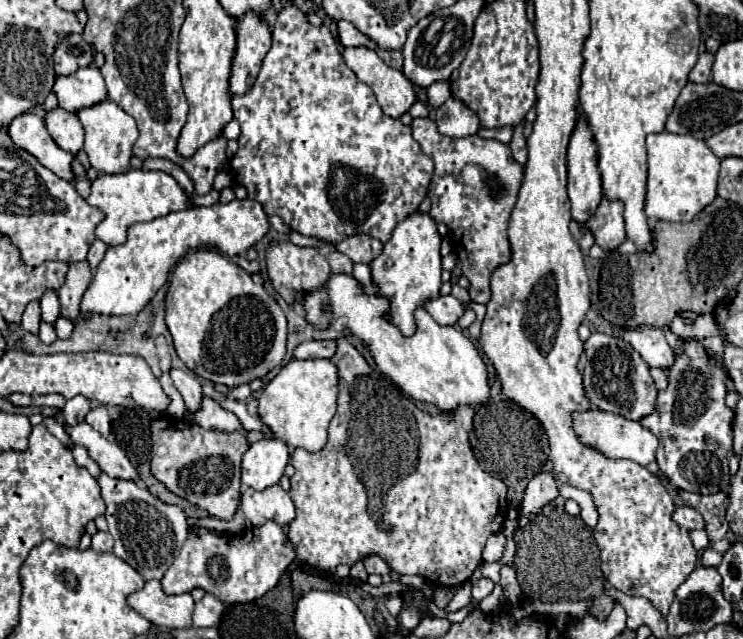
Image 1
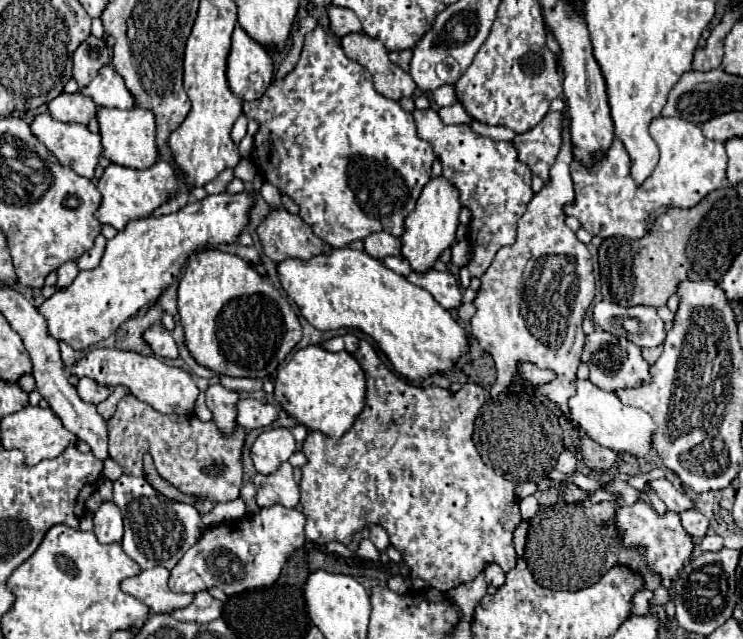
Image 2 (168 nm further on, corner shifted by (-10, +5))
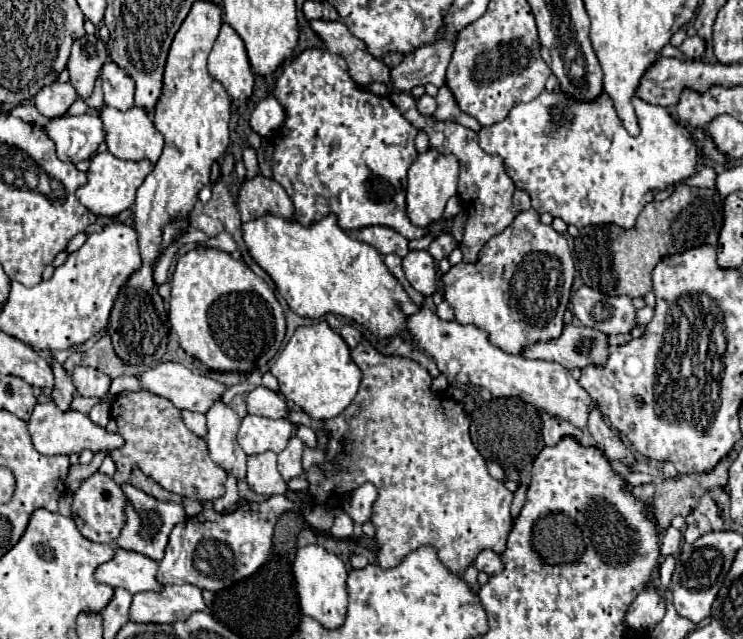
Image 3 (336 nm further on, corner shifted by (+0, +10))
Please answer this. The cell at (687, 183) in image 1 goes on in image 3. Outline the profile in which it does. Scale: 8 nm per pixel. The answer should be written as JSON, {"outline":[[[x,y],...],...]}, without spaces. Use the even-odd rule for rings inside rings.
{"outline":[[[555,88],[551,94],[543,92],[527,104],[517,104],[503,122],[481,128],[479,146],[487,154],[499,154],[505,160],[507,174],[513,178],[517,188],[529,192],[531,204],[537,212],[549,212],[551,216],[559,216],[563,222],[577,228],[615,224],[631,230],[637,216],[653,201],[656,192],[685,182],[695,174],[699,158],[703,158],[699,146],[691,138],[691,130],[683,126],[667,108],[651,106],[641,98],[633,98],[633,108],[641,126],[641,134],[635,138],[623,128],[607,94],[601,94],[595,102],[585,104],[571,100]]]}

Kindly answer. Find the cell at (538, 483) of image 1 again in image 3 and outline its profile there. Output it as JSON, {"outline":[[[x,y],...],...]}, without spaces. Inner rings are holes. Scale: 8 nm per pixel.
{"outline":[[[541,414],[541,420],[543,420],[543,440],[547,446],[555,446],[565,436],[571,436],[583,444],[583,438],[585,438],[583,430],[571,426],[569,422],[561,422],[557,418],[551,418],[549,414]]]}

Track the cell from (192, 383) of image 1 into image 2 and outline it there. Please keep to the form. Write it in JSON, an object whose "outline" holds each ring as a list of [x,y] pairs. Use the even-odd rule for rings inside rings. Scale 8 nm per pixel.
{"outline":[[[215,383],[205,391],[205,403],[213,411],[213,421],[223,435],[231,435],[235,429],[239,429],[237,423],[239,399],[241,399],[239,391],[225,389],[221,383]]]}

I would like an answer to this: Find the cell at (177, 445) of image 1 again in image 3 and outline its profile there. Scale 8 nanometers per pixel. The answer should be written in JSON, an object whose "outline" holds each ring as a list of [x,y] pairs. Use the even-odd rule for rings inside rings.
{"outline":[[[145,390],[121,392],[111,404],[111,418],[117,422],[117,432],[125,440],[121,448],[111,450],[109,454],[117,466],[113,476],[117,484],[125,484],[137,466],[165,490],[199,502],[211,502],[225,494],[227,472],[209,458],[205,440],[185,426],[181,410],[177,410],[169,400]]]}

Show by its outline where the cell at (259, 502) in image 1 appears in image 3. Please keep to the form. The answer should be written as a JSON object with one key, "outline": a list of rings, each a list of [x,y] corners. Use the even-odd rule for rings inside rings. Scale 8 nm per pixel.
{"outline":[[[263,452],[257,456],[249,456],[245,480],[253,492],[263,494],[263,496],[287,492],[287,484],[277,470],[277,454],[275,452]]]}

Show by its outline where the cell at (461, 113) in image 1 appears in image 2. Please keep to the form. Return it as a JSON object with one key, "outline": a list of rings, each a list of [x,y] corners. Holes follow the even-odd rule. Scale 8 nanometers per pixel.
{"outline":[[[455,103],[455,105],[451,105],[451,107],[441,107],[437,113],[439,113],[441,121],[443,121],[443,123],[447,123],[447,125],[455,125],[455,123],[469,123],[469,121],[471,121],[469,113],[465,111],[465,107],[463,107],[461,103]]]}

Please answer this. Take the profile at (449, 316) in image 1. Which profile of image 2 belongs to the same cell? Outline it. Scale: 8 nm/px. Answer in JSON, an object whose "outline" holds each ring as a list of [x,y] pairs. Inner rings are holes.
{"outline":[[[427,269],[423,273],[411,273],[407,277],[411,283],[423,287],[433,295],[433,299],[445,309],[457,309],[461,305],[461,291],[457,279],[447,271]]]}

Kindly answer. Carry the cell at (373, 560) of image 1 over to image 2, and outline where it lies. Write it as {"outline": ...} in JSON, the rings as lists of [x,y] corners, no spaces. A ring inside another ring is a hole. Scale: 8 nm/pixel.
{"outline":[[[371,525],[369,527],[369,539],[375,543],[375,547],[379,551],[385,551],[387,545],[389,545],[389,537],[387,537],[387,533],[385,533],[385,529],[381,525]]]}

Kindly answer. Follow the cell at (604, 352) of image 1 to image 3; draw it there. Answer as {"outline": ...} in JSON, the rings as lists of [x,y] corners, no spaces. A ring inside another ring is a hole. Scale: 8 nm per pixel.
{"outline":[[[569,324],[565,326],[559,340],[537,342],[523,352],[525,358],[555,360],[565,368],[603,366],[609,356],[609,336],[587,326]]]}

